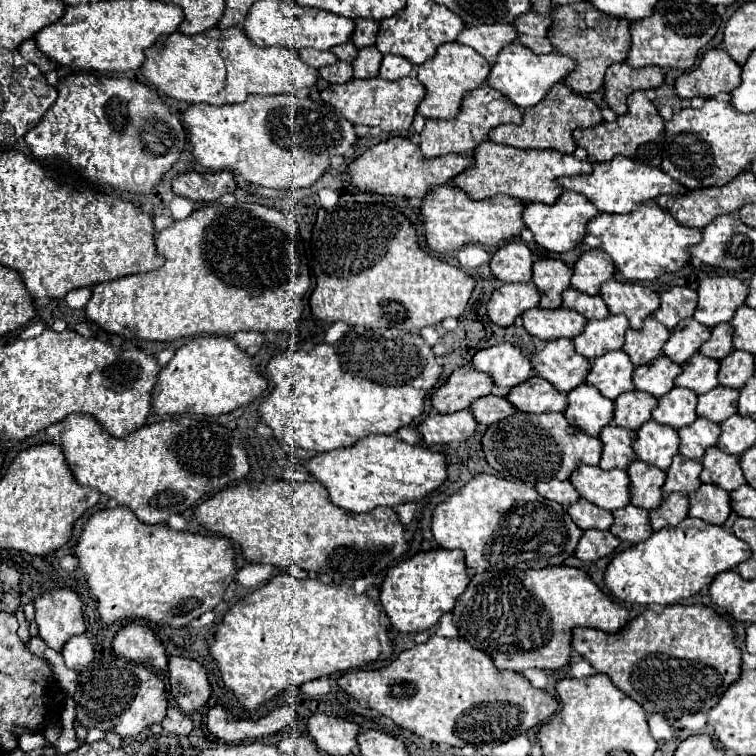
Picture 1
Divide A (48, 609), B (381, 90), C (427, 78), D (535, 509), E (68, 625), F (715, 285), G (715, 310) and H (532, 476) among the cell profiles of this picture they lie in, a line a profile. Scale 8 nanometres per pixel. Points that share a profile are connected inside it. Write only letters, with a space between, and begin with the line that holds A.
A E
B
C
D
F G
H

